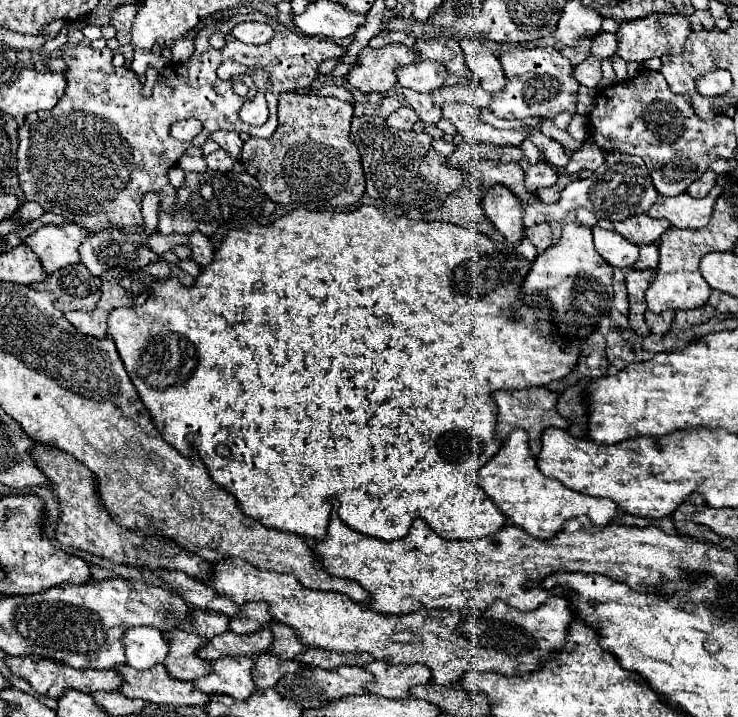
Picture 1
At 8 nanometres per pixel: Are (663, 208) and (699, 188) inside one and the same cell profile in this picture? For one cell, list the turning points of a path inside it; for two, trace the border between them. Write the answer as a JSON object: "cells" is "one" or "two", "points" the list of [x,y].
{"cells":"two","points":[[686,192],[694,198],[704,198],[717,184]]}

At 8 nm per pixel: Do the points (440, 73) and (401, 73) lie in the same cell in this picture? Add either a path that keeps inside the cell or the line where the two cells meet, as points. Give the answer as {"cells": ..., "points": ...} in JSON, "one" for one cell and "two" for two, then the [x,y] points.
{"cells":"one","points":[[438,80]]}

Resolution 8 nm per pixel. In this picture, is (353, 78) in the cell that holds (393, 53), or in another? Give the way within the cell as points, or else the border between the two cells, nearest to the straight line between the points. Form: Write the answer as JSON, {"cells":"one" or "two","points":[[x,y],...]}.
{"cells":"one","points":[[375,69]]}

